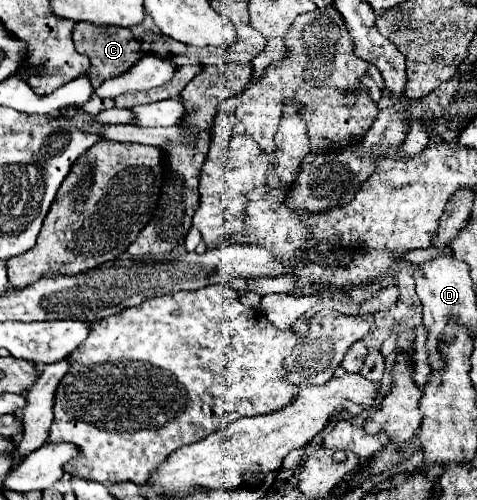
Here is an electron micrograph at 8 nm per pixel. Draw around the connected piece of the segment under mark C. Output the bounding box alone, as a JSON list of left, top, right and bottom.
[72,25,142,89]

